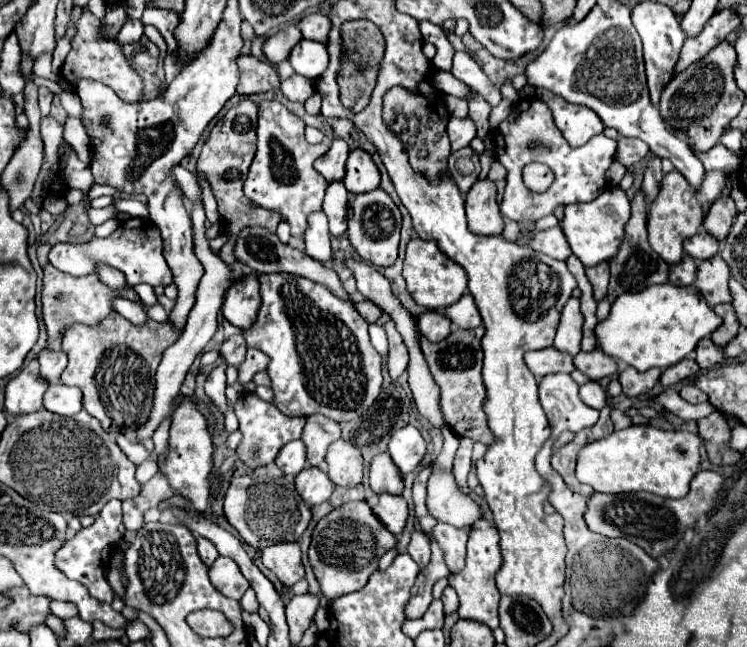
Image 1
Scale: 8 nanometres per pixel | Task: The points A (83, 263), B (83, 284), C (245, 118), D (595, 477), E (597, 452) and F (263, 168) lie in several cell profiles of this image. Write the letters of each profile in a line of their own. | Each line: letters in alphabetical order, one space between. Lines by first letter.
A
B
C
D E
F

